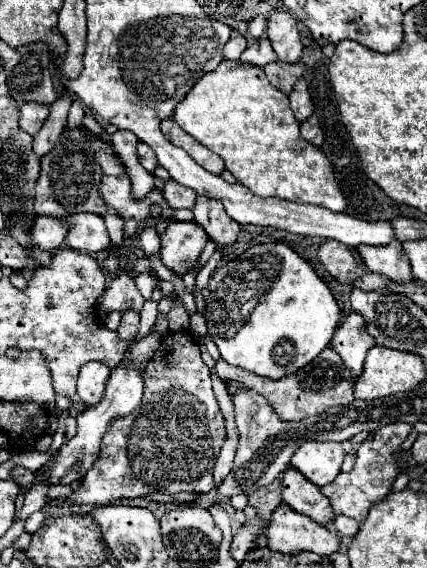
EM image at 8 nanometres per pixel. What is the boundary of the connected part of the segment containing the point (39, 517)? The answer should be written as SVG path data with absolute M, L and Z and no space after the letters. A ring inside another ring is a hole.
M37 510L37 512L33 512L33 514L27 518L27 522L25 522L25 532L35 532L35 530L43 524L45 516L47 516L45 510Z

